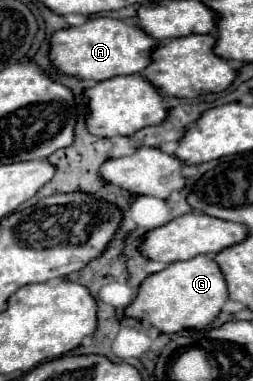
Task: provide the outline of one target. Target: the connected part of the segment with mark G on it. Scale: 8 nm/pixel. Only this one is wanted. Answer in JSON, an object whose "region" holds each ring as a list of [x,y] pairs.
{"region":[[[198,255],[198,257],[188,259],[188,261],[176,261],[170,267],[166,267],[164,271],[152,273],[150,277],[146,277],[144,283],[140,285],[136,299],[132,301],[132,305],[126,307],[124,315],[136,317],[140,321],[148,321],[156,329],[160,329],[162,333],[178,333],[184,329],[206,329],[206,327],[210,327],[210,323],[220,315],[222,305],[226,301],[228,301],[228,285],[226,285],[224,273],[220,271],[218,263],[214,261],[212,255]]]}

